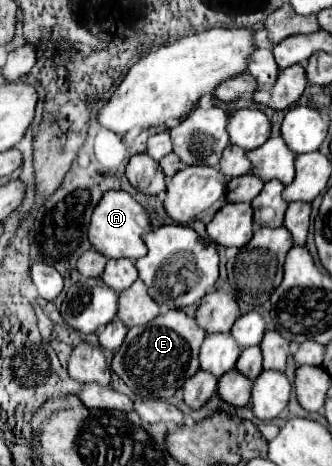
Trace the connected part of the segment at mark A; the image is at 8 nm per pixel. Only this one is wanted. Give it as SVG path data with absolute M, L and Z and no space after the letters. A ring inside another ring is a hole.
M108 191L96 205L92 213L92 221L88 227L88 237L92 247L102 253L108 259L118 259L118 257L128 257L128 259L140 259L146 255L146 245L142 241L142 235L152 229L150 217L146 209L126 191Z

